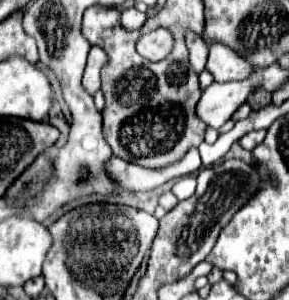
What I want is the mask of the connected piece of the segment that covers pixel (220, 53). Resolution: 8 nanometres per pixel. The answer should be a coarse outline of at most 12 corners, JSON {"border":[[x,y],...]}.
{"border":[[211,44],[205,66],[215,82],[245,80],[253,66],[225,44]]}

